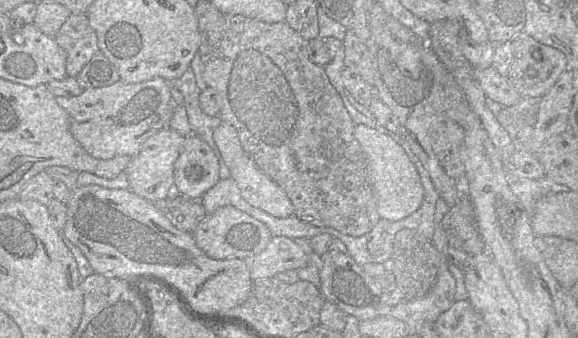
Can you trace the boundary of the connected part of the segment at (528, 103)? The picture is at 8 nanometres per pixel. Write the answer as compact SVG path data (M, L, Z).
M522 96L515 105L502 107L496 115L500 125L515 143L532 134L538 118L540 101L541 98Z

